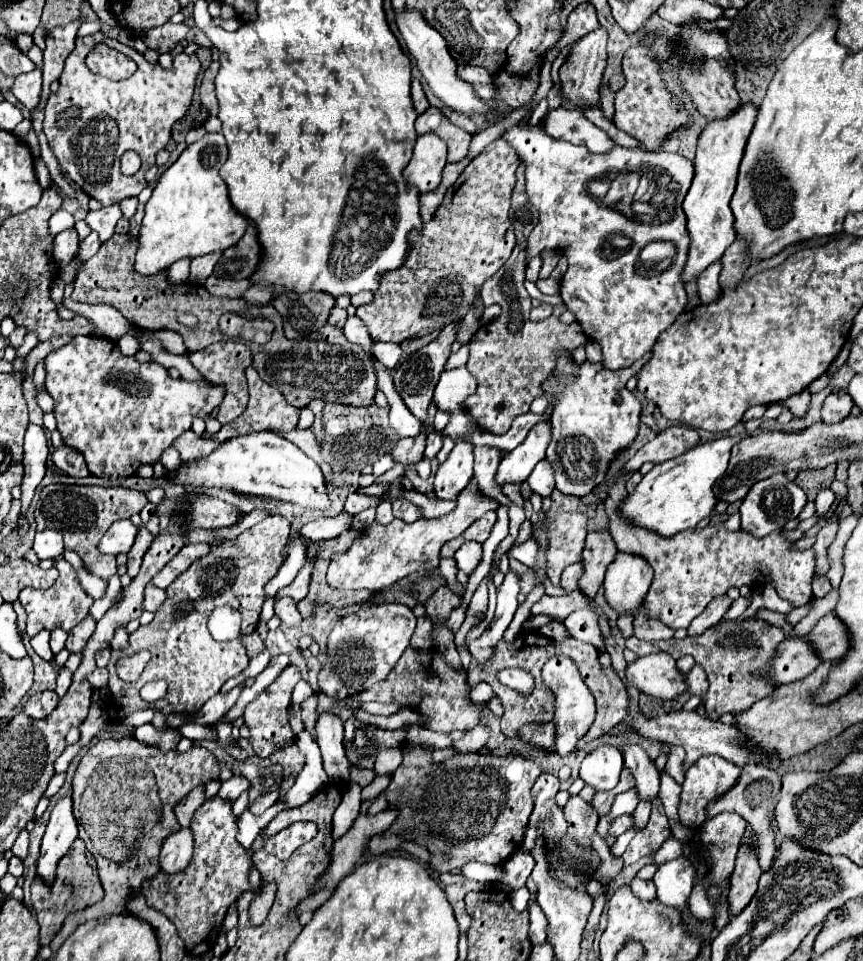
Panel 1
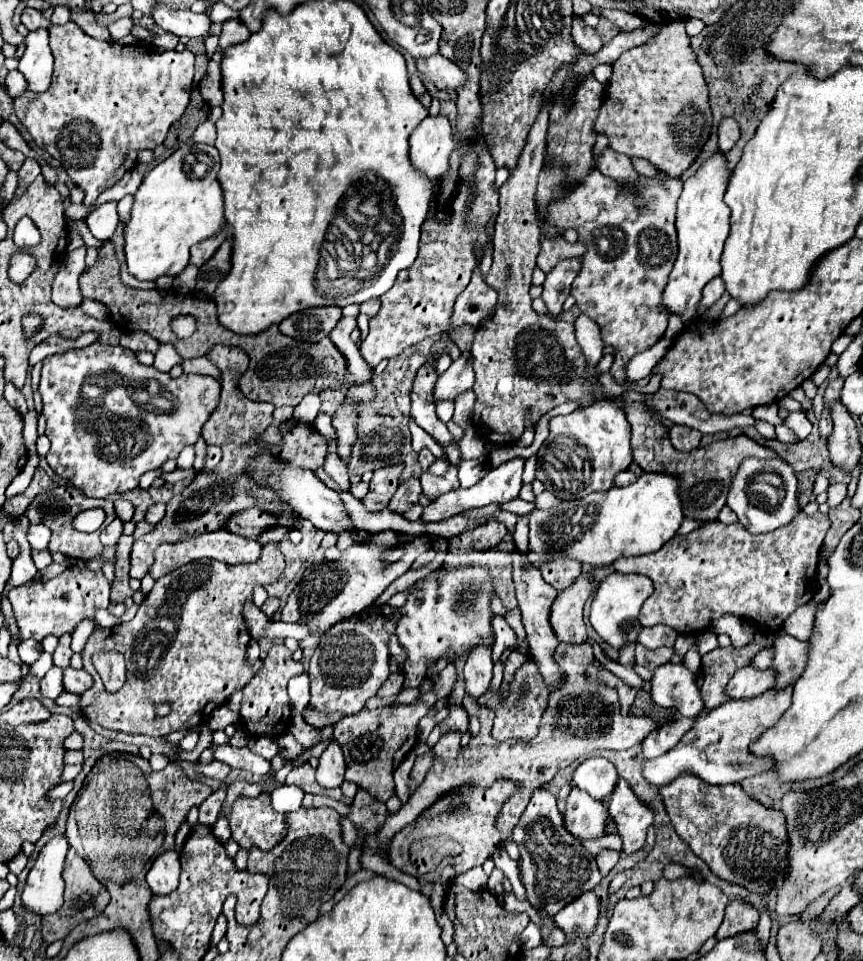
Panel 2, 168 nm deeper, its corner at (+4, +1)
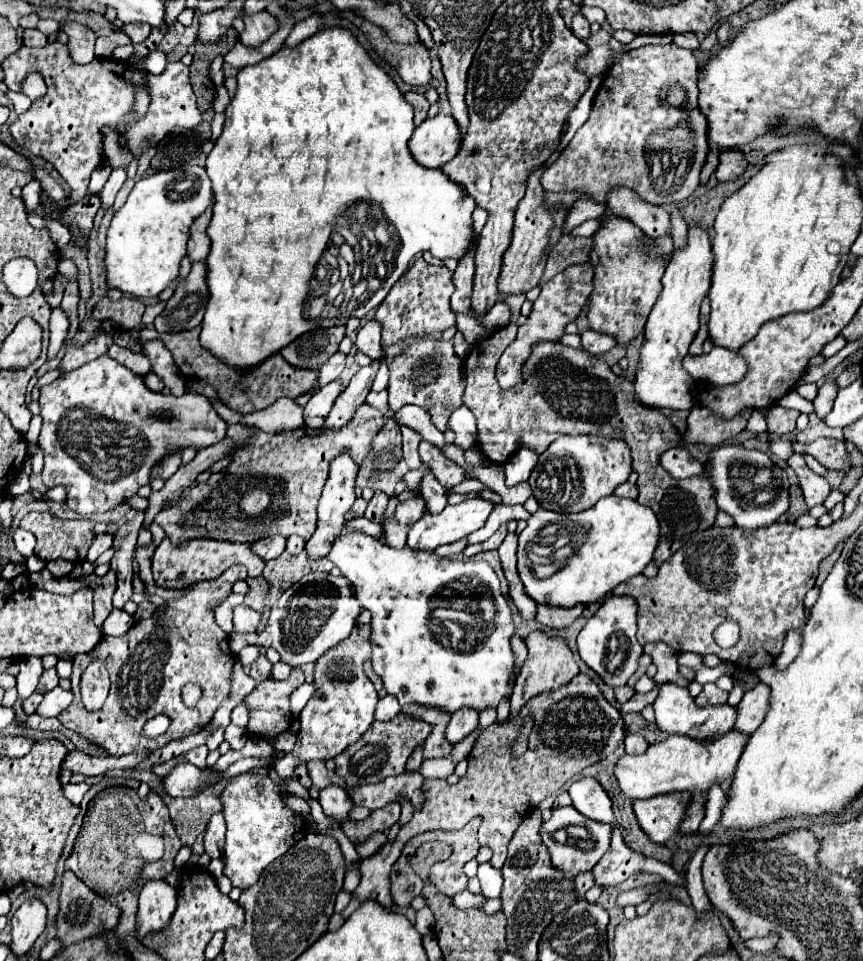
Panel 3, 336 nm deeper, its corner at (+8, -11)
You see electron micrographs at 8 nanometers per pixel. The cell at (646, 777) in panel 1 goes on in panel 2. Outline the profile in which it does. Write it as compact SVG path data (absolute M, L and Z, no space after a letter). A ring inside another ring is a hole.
M624 780L618 782L612 794L612 802L608 804L608 812L612 814L616 834L624 842L622 852L624 854L638 852L646 842L646 832L648 826L652 824L654 812L634 796L634 792L628 788Z

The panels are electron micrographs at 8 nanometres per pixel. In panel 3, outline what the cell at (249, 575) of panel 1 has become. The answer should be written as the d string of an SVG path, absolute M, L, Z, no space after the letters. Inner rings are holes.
M196 582L184 588L180 598L170 600L166 606L158 606L152 618L134 622L120 640L104 636L88 654L76 654L70 676L74 702L58 716L64 728L82 734L114 756L140 752L144 748L156 750L170 740L180 740L200 732L210 722L216 708L230 698L236 656L230 650L228 634L214 622L214 608L210 606L212 600L224 600L228 594L230 586L220 586L218 582ZM94 658L106 664L112 688L106 704L98 712L88 712L81 701L80 680L82 672ZM188 682L202 688L202 698L194 708L184 706L182 700L182 688ZM156 714L168 714L172 720L170 728L158 738L142 736L142 724Z

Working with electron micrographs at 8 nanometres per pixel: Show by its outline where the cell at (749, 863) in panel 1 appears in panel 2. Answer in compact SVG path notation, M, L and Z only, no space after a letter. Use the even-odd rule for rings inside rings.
M730 900L730 904L726 906L724 922L716 932L716 940L724 940L728 936L736 936L746 930L756 930L758 918L760 918L758 910L746 904L744 900Z

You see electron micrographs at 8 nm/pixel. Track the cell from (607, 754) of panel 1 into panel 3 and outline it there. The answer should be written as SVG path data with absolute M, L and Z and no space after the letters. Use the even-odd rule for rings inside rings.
M580 778L568 788L568 792L574 808L586 814L586 818L608 824L614 822L612 800L596 778Z

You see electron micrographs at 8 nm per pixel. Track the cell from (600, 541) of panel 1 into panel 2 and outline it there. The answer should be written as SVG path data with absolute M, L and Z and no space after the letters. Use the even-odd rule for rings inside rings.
M580 574L576 584L556 596L550 622L558 642L564 644L584 644L586 642L586 626L582 622L582 608L588 596L594 592L596 584L588 574Z

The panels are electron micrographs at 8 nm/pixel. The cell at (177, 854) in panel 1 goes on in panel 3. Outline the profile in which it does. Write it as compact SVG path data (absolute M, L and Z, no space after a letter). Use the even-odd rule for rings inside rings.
M148 880L140 892L138 938L160 932L176 910L176 888L164 880Z

